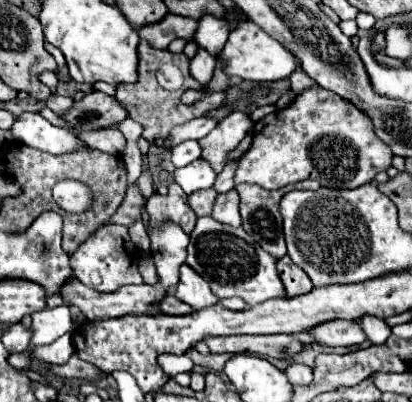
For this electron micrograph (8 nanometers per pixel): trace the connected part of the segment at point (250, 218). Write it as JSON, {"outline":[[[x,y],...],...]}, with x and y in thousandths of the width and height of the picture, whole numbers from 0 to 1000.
{"outline":[[[738,448],[726,458],[711,458],[711,463],[692,463],[682,473],[653,475],[638,473],[633,463],[619,463],[619,458],[590,455],[570,465],[580,488],[583,507],[580,522],[585,542],[590,542],[590,567],[595,577],[638,617],[648,622],[663,642],[682,642],[692,627],[692,592],[687,592],[687,537],[682,537],[682,522],[677,522],[677,502],[682,493],[706,473],[774,473],[779,458],[772,448]]]}

